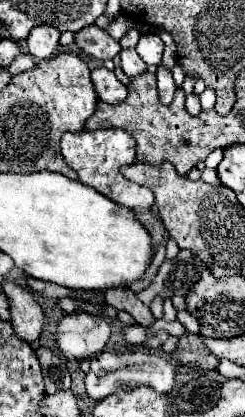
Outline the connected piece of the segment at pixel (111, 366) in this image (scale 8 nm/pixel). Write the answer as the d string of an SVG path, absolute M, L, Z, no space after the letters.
M99 353L91 359L91 371L87 373L87 397L91 401L101 401L103 397L111 395L111 391L115 391L115 387L119 383L127 383L127 387L137 387L137 385L151 385L155 387L155 391L163 391L169 393L175 385L175 377L177 377L177 367L157 355L157 353Z

